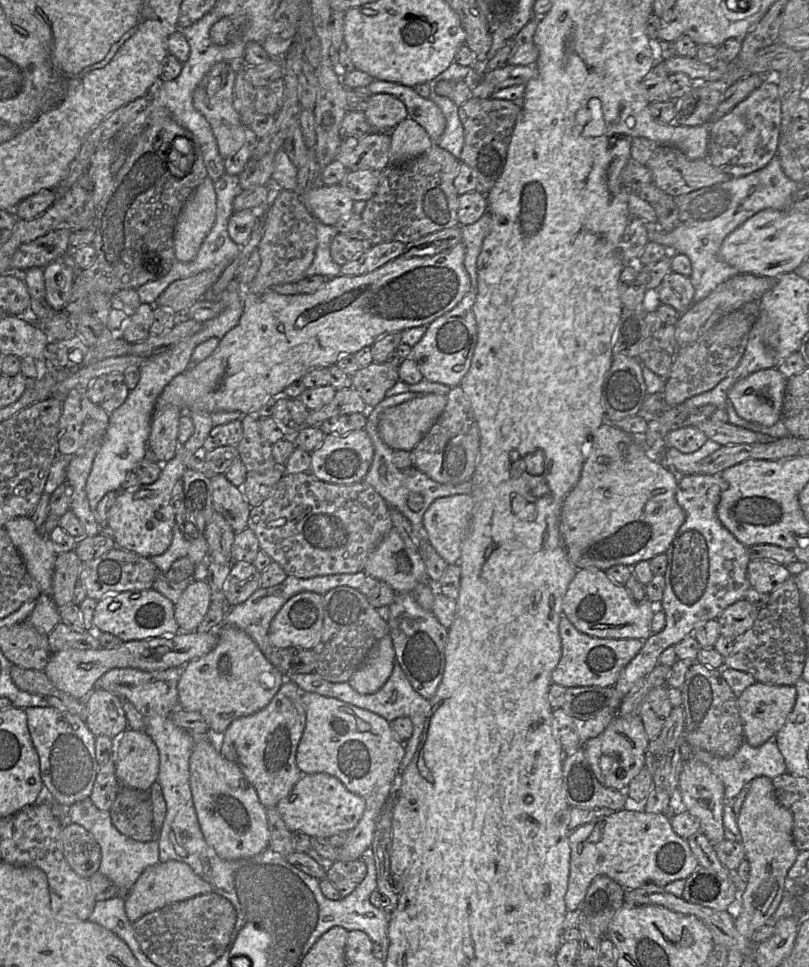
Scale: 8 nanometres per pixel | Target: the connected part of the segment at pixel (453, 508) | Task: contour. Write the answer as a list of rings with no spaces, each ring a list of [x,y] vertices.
[[[458,494],[436,499],[424,514],[429,543],[449,565],[459,564],[473,506],[470,494]]]

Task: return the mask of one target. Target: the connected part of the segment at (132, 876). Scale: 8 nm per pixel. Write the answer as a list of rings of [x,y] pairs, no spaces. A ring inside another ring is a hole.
[[[89,797],[67,808],[67,822],[81,825],[93,835],[101,849],[98,872],[116,885],[121,896],[126,896],[146,868],[159,862],[158,839],[138,842],[121,834],[112,824],[110,811],[98,809]]]

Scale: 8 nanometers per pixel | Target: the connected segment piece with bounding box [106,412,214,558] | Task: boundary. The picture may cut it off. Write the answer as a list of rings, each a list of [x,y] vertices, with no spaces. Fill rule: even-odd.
[[[189,412],[194,425],[191,437],[183,444],[179,444],[174,457],[164,463],[159,478],[152,484],[133,489],[120,490],[109,510],[106,526],[116,545],[122,549],[135,552],[144,557],[163,554],[173,539],[173,529],[176,523],[175,500],[178,489],[187,466],[184,463],[185,455],[201,455],[204,441],[214,427],[211,414],[204,412]]]

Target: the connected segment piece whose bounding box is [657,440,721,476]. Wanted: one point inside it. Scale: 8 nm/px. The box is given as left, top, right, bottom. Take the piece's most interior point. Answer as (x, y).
(682, 464)

